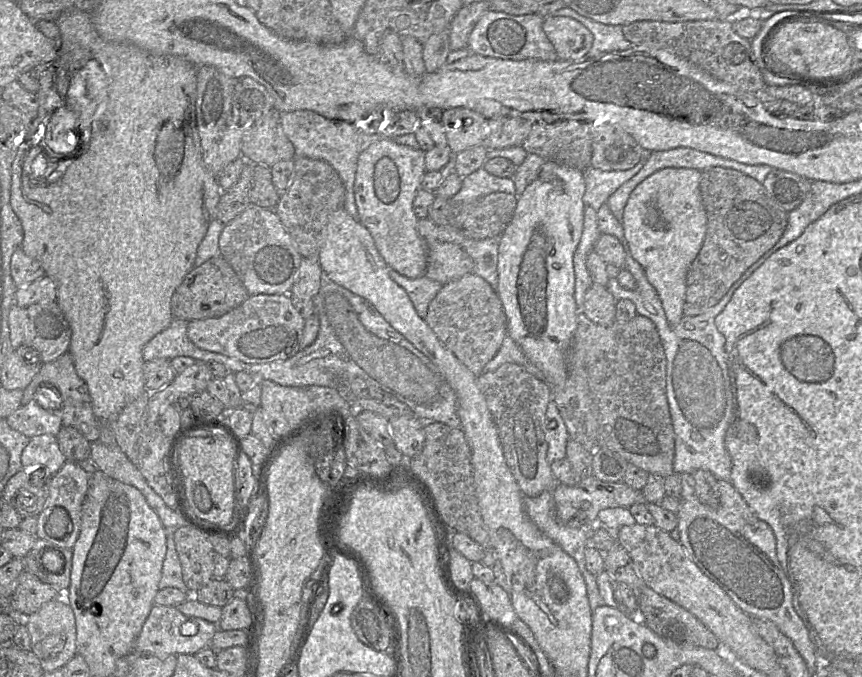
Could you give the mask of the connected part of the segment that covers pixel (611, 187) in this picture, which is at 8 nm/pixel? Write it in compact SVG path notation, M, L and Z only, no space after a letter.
M642 159L634 167L624 171L602 171L589 167L584 171L586 190L583 196L585 205L596 211L625 182L635 176L645 165L647 159Z

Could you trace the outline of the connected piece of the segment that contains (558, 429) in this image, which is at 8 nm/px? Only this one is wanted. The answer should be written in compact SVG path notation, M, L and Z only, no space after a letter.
M552 399L546 413L546 440L548 442L547 461L551 465L557 460L566 458L566 448L570 437L566 424Z

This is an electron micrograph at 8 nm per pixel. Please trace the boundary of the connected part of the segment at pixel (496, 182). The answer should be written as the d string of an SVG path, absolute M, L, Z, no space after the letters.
M480 168L463 178L462 189L452 198L454 203L471 203L494 192L516 194L513 178L502 178Z

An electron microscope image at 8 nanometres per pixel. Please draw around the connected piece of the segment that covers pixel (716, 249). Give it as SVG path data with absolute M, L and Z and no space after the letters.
M723 167L701 171L700 192L707 215L707 230L702 248L686 276L683 314L691 317L704 314L715 306L744 272L777 244L788 223L788 212L774 202L764 186L740 171Z

